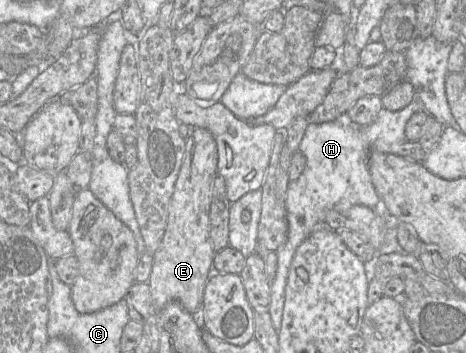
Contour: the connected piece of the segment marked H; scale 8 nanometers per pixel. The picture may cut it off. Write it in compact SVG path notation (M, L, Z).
M414 92L413 100L405 108L399 111L382 108L377 120L368 126L351 124L346 118L321 124L311 122L308 124L299 146L299 150L306 157L306 167L296 181L289 182L286 194L288 238L276 251L278 265L271 284L269 313L277 331L282 326L286 284L297 248L315 229L326 227L322 226L326 212L341 201L381 209L380 198L375 191L368 167L369 155L374 150L397 154L406 141L406 123L419 111L424 111L424 104Z

